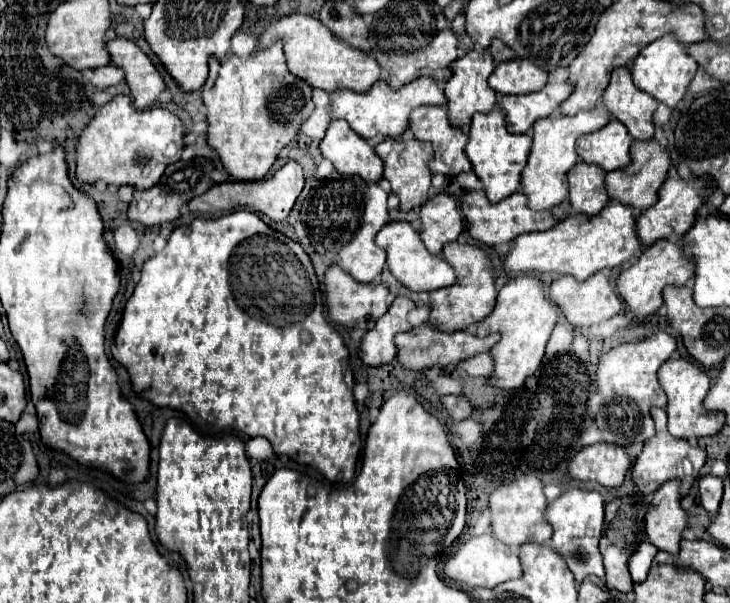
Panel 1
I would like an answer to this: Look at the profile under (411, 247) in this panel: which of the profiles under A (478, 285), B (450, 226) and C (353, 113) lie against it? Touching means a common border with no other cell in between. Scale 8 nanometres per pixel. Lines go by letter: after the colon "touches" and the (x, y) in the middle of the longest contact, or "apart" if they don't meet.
A: touches (452, 270)
B: touches (424, 244)
C: apart

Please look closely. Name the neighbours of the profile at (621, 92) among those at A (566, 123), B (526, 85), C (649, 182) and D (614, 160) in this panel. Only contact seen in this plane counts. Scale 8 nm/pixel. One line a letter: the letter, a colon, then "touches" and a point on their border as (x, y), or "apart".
A: touches (606, 108)
B: apart
C: touches (643, 140)
D: touches (624, 126)

